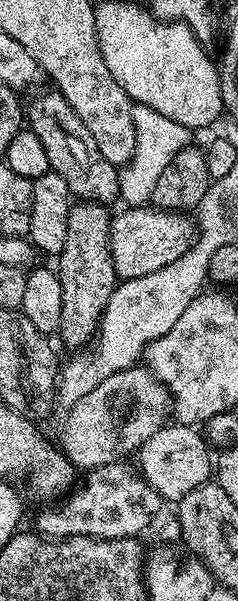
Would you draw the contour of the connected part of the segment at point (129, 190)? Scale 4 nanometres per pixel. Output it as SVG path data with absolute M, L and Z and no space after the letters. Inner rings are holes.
M134 105L131 120L135 124L135 152L119 173L120 201L125 202L126 207L146 205L153 197L155 180L159 180L163 168L191 142L191 132L186 126L167 120L167 116L155 112L155 108Z

